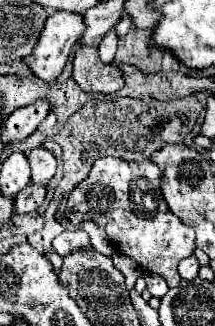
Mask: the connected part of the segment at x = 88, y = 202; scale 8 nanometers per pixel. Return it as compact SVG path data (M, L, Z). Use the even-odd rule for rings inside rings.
M111 156L99 158L89 176L71 190L65 216L75 228L81 220L93 220L109 234L119 252L133 258L145 272L163 276L173 288L181 280L177 272L179 260L191 256L195 250L195 230L167 210L159 180L161 172L153 162L123 162Z

